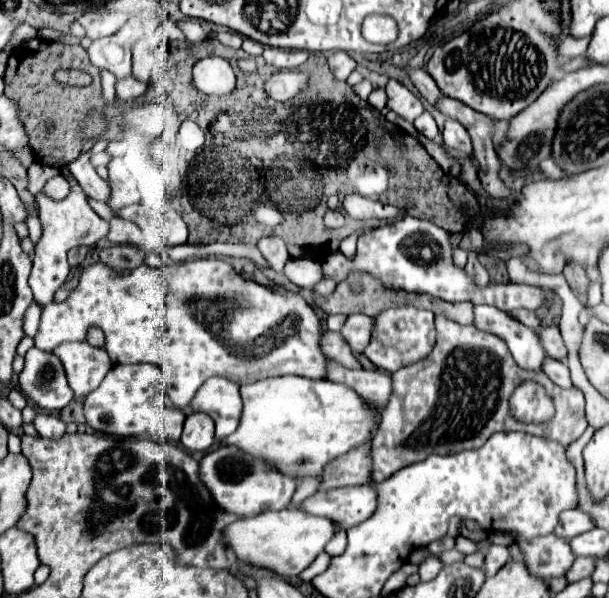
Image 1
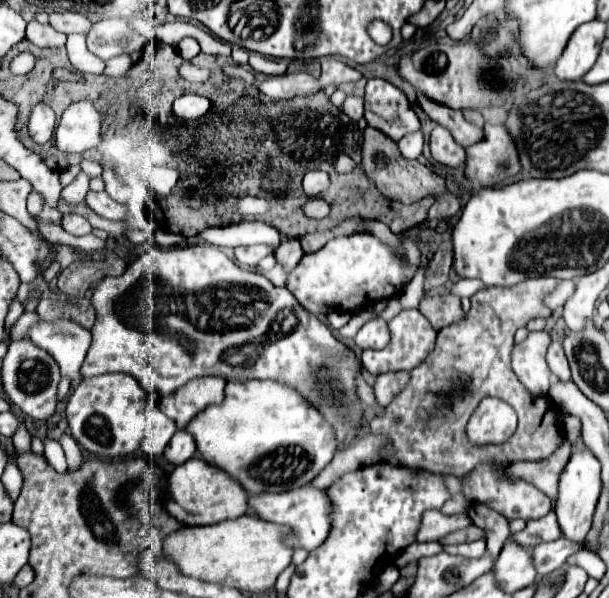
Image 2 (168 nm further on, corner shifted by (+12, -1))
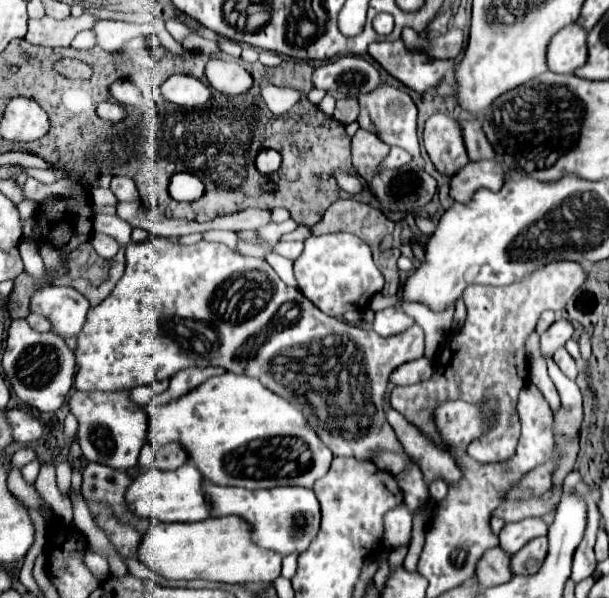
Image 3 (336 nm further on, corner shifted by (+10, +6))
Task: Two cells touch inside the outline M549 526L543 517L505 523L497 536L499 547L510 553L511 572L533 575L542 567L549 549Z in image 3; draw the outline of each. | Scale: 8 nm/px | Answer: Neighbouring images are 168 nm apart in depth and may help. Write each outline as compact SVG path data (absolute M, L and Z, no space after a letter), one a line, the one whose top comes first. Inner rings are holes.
M530 517L522 521L505 523L497 536L500 540L499 547L514 555L532 539L547 536L548 531L548 523L543 517Z
M547 536L536 537L512 555L510 560L511 572L515 575L533 575L542 567L549 549Z

